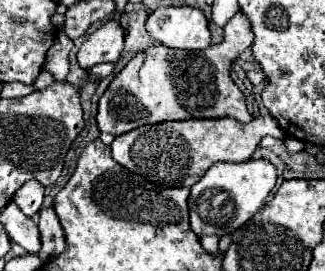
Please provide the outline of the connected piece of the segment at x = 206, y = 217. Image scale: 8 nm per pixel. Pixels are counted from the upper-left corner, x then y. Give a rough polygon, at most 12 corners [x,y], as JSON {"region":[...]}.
{"region":[[264,158],[218,162],[192,186],[198,236],[232,234],[276,186]]}

